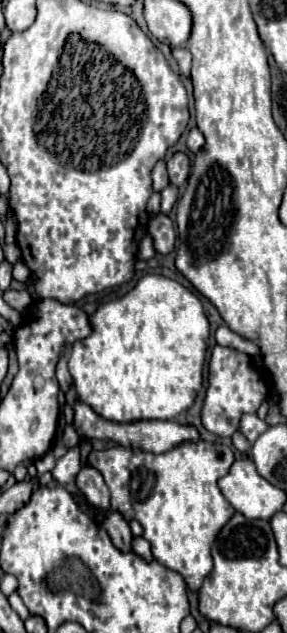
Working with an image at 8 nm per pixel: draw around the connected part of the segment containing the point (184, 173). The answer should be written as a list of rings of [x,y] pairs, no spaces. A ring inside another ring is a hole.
[[[175,153],[169,161],[167,161],[167,169],[169,169],[169,179],[173,185],[183,185],[189,177],[191,171],[191,161],[185,153]]]

